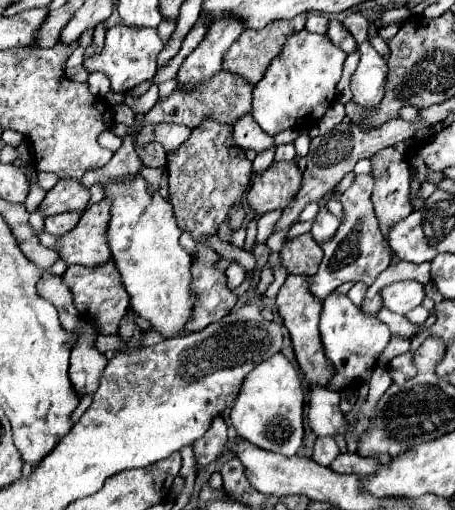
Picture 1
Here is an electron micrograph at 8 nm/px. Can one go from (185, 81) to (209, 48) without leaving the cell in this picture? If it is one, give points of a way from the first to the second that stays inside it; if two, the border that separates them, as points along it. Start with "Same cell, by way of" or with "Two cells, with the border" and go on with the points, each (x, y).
Same cell, by way of (184, 75)

